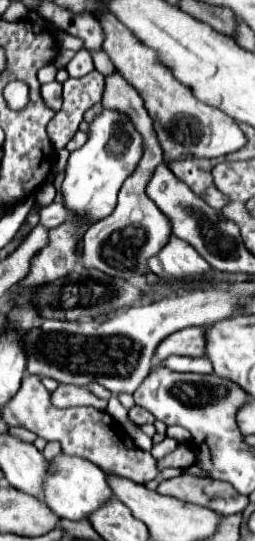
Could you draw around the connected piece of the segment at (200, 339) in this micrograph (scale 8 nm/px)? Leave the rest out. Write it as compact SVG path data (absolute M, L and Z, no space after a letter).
M192 326L192 328L184 328L176 334L170 334L168 338L164 338L164 342L160 342L160 346L156 348L156 358L164 360L172 354L178 356L204 356L204 346L206 346L206 332L208 326Z

